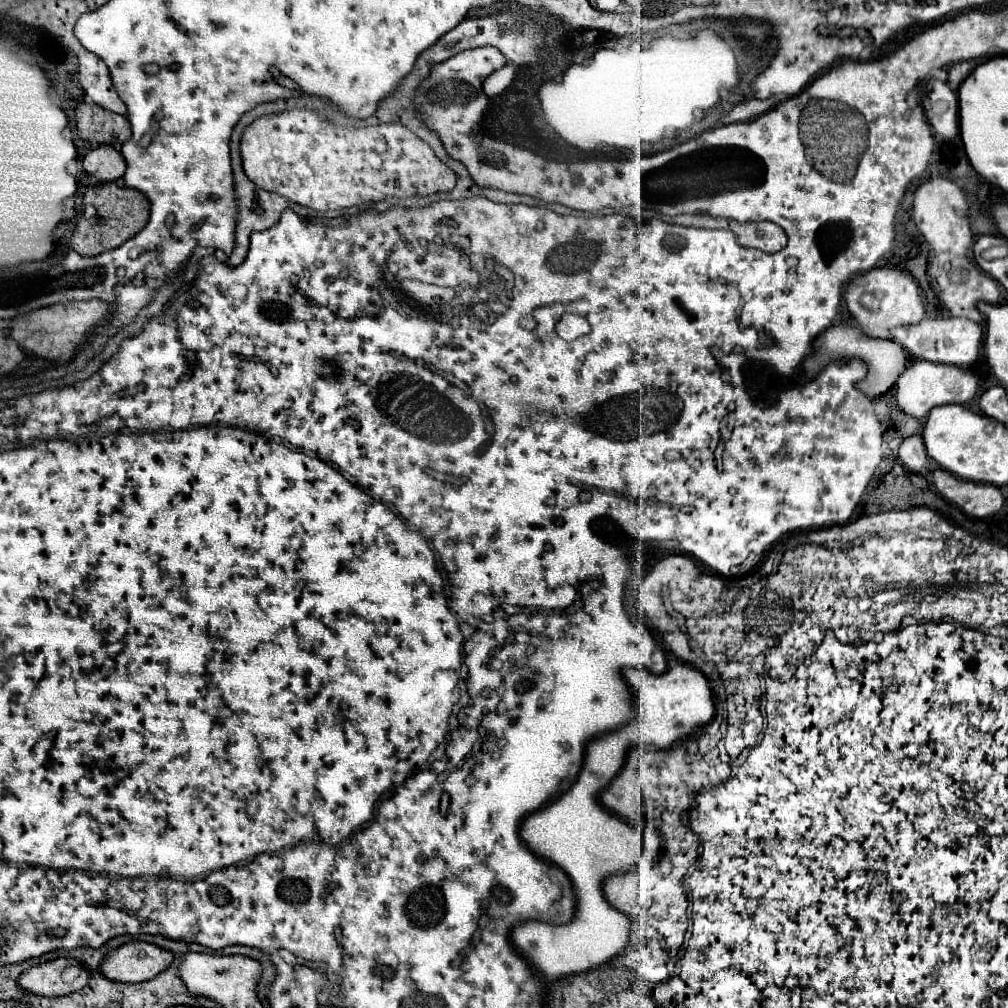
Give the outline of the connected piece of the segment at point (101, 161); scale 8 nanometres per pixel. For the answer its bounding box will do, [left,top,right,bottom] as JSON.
[83,146,127,182]

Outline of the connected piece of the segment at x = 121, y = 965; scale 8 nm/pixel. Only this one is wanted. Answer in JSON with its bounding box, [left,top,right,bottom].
[99,942,173,984]

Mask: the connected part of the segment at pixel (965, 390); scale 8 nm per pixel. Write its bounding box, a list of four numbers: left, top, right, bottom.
[895,362,977,420]

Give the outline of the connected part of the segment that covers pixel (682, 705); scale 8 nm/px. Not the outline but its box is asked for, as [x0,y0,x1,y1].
[623,664,715,748]

